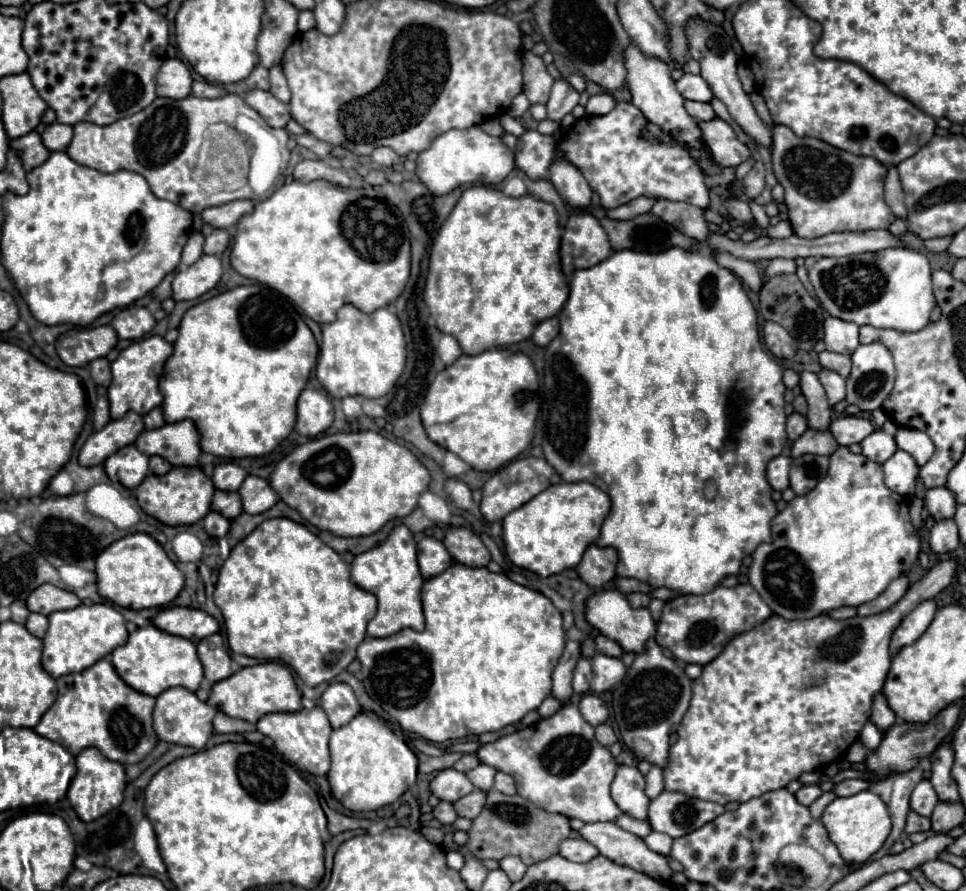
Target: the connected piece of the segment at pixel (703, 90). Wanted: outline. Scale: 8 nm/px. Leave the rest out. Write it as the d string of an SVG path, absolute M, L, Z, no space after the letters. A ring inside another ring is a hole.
M683 74L675 86L679 88L679 94L685 100L697 100L697 102L709 102L713 98L711 88L707 86L707 82L701 76L693 76L693 74Z

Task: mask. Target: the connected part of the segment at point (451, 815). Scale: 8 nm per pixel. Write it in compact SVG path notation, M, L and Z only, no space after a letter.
M439 802L435 808L433 808L433 816L443 824L443 826L451 826L455 820L457 820L457 812L453 808L451 802Z

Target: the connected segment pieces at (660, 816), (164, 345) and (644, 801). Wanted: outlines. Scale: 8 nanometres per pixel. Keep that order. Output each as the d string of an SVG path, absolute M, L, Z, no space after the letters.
M663 790L649 804L649 822L653 830L669 834L671 838L685 836L725 812L725 806L691 798L683 792Z
M147 336L139 342L133 342L129 348L125 348L119 354L119 358L111 364L113 382L109 386L109 404L111 404L111 418L113 420L119 420L119 416L123 416L129 410L145 416L153 408L161 406L163 396L159 392L157 382L159 382L159 376L161 376L163 366L167 362L167 358L171 356L171 352L173 352L173 344L169 344L165 338Z
M619 766L617 776L611 784L611 796L615 804L629 816L637 820L647 818L649 798L645 796L645 776L637 766Z

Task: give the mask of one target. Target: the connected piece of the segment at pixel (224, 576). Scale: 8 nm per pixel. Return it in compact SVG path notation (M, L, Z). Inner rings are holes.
M289 518L265 520L231 550L229 558L225 560L219 572L213 598L221 614L225 608L223 618L227 628L227 642L235 654L259 660L279 660L293 668L307 686L319 686L323 682L333 680L353 662L357 646L365 638L365 628L377 612L377 598L361 590L359 586L351 584L349 564L343 562L339 554L333 548L329 548L317 534Z

